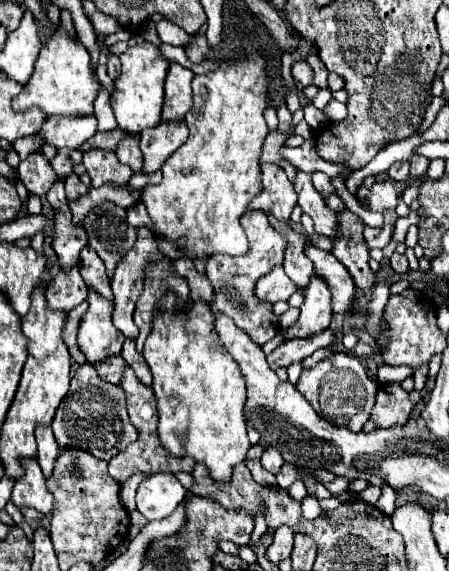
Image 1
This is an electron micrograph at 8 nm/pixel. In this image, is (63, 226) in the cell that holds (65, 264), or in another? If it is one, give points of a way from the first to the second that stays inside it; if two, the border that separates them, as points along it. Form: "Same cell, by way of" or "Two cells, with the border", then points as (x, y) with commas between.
Same cell, by way of (59, 248)

